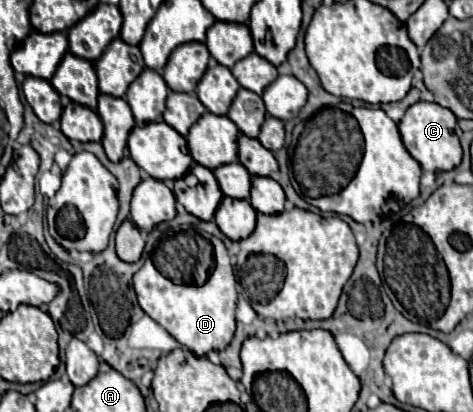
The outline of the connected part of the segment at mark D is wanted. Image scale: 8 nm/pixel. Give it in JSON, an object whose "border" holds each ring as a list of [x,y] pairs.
{"border":[[[201,231],[200,234],[211,242],[215,255],[214,263],[216,263],[204,285],[172,283],[168,277],[156,271],[151,258],[146,259],[142,269],[132,277],[132,285],[134,285],[138,303],[144,309],[144,313],[148,313],[156,323],[160,323],[182,347],[202,357],[212,349],[224,349],[234,337],[234,329],[236,329],[234,311],[236,311],[238,301],[238,281],[223,242],[206,232]]]}

